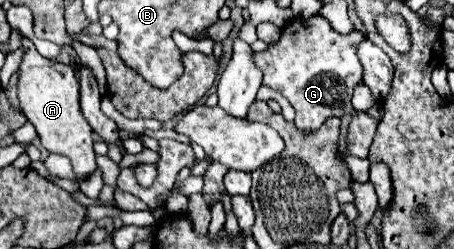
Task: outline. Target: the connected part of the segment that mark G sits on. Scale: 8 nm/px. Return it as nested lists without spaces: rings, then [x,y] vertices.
[[[322,17],[294,19],[282,29],[280,41],[268,45],[266,51],[254,53],[254,65],[262,71],[262,85],[280,91],[296,109],[294,125],[300,131],[318,131],[330,117],[352,115],[352,91],[362,83],[362,65],[358,59],[358,43],[364,33],[354,29],[348,35],[338,33]]]

